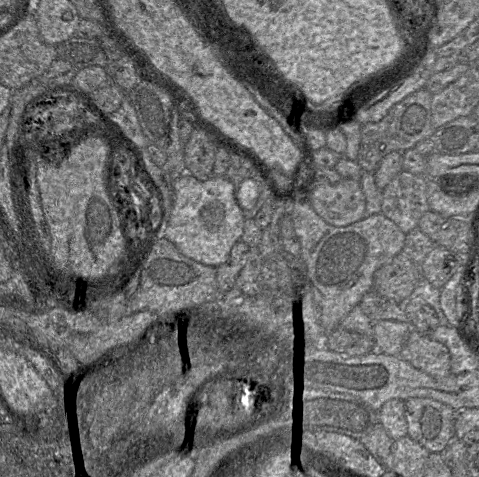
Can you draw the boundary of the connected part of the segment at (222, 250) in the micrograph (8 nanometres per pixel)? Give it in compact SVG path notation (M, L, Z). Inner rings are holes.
M186 172L173 181L173 190L174 203L165 238L198 263L213 267L225 263L232 247L242 238L245 223L232 182L226 176L200 181Z

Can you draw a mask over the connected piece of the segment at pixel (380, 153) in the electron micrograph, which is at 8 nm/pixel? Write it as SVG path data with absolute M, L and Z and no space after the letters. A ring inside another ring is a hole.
M426 88L419 89L393 105L379 122L362 126L361 142L357 162L364 171L375 172L382 159L392 151L406 151L435 133L432 125L432 93Z

